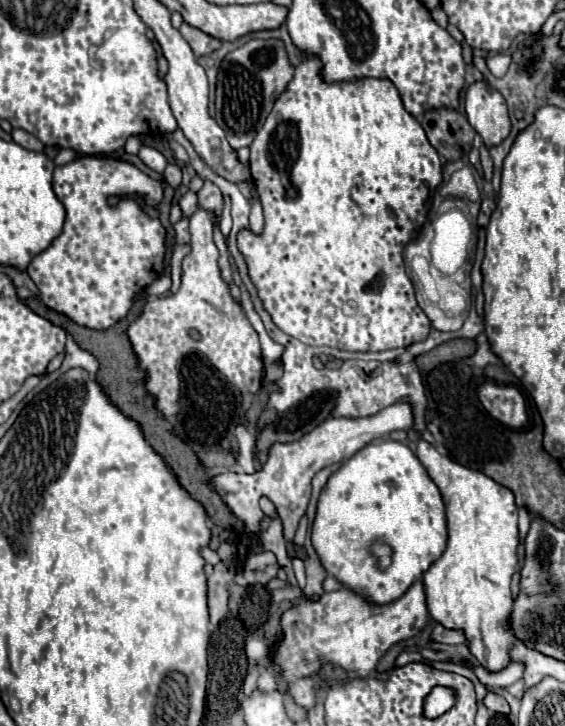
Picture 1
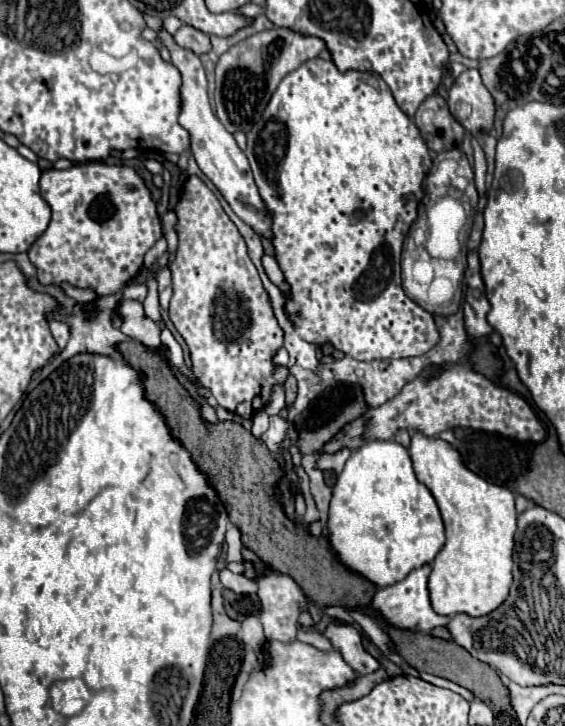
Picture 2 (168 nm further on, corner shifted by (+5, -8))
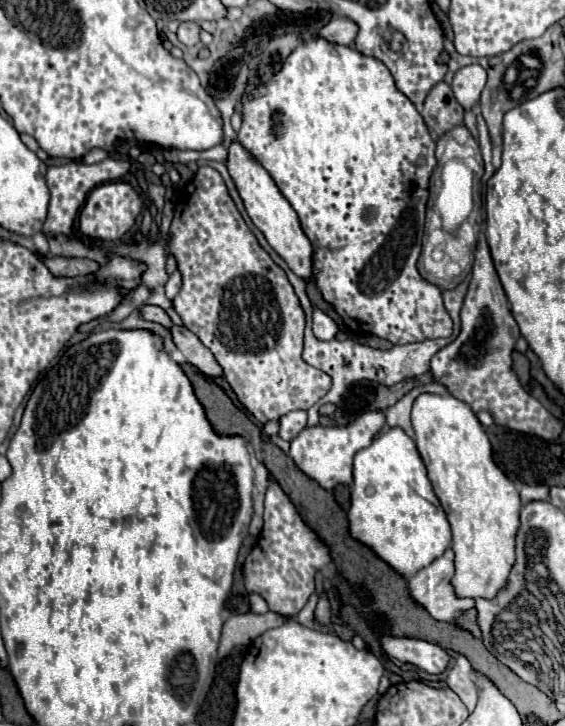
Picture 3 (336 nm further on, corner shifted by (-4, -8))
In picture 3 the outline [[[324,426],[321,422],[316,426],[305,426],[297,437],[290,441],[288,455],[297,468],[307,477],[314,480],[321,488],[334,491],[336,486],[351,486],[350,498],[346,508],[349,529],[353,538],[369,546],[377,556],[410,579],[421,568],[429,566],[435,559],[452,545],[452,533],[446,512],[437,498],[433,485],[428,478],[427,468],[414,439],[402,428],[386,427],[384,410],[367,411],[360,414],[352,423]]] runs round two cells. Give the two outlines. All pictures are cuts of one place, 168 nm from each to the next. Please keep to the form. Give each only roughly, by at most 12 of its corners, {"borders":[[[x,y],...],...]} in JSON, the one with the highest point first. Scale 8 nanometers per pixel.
{"borders":[[[384,410],[305,426],[288,455],[321,488],[352,485],[354,456],[384,431]],[[357,452],[350,533],[405,579],[452,545],[421,453]]]}

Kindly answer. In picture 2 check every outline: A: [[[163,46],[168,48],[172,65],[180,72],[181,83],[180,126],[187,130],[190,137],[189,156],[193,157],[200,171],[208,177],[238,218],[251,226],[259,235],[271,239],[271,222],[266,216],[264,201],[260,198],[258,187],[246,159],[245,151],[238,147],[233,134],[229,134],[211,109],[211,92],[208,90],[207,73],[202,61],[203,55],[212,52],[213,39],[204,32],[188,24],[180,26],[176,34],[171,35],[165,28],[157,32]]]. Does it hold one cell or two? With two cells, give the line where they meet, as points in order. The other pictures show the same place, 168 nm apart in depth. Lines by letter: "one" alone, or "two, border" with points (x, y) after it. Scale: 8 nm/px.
A: two, border (173, 35), (173, 39), (180, 46), (191, 49), (201, 58)

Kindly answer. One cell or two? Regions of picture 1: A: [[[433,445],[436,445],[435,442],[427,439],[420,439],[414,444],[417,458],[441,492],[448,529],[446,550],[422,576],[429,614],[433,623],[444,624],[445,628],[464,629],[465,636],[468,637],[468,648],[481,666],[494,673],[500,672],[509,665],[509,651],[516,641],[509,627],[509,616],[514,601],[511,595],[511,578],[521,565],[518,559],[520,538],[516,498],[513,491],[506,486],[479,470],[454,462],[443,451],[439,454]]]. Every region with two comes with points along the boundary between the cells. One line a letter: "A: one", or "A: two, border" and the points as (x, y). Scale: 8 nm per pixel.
A: one

